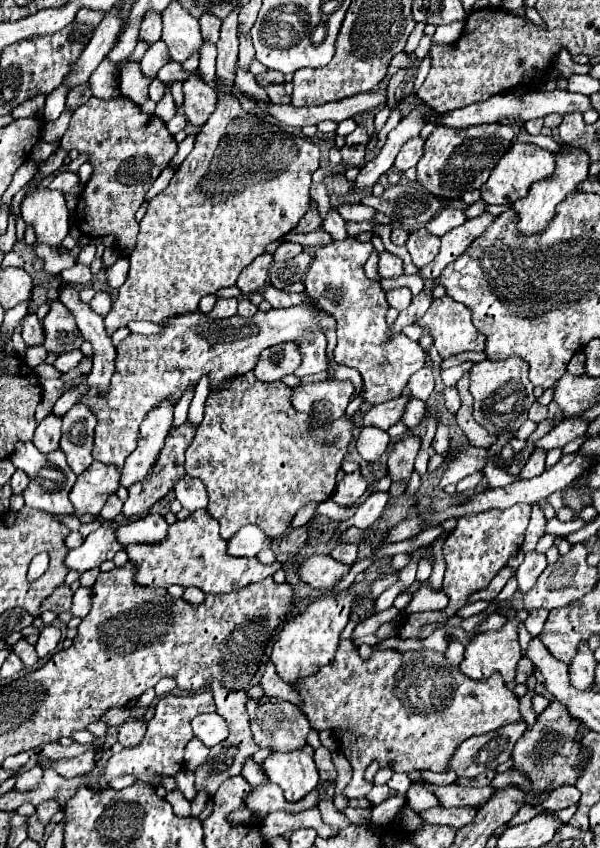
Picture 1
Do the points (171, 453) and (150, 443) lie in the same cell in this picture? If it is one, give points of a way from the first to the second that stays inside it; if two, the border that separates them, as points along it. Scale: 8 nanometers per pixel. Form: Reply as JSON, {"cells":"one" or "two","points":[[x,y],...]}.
{"cells":"two","points":[[128,488],[131,485],[135,485],[136,482],[144,481],[147,475],[151,473],[157,462],[160,450],[163,448],[164,442],[171,431]]}

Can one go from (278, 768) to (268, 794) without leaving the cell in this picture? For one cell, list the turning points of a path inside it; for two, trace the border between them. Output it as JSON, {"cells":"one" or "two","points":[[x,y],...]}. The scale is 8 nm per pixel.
{"cells":"two","points":[[268,782],[279,785],[283,790],[285,799],[291,803],[304,799],[311,791],[316,790]]}

